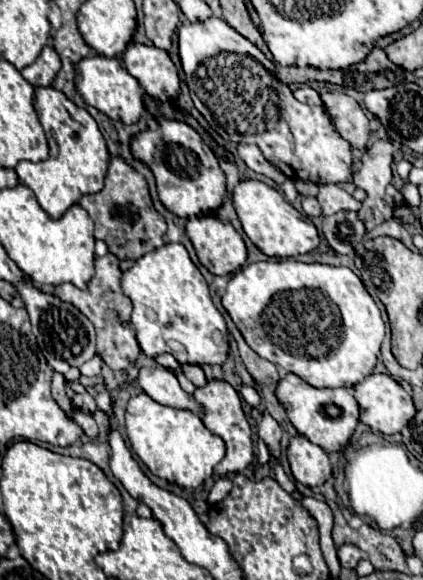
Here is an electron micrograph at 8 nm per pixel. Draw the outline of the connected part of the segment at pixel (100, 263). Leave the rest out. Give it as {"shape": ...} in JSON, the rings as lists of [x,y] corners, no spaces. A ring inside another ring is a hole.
{"shape":[[[106,254],[104,258],[96,258],[96,274],[88,282],[88,288],[86,290],[78,290],[72,284],[62,284],[58,288],[50,288],[50,292],[56,294],[58,298],[64,298],[66,302],[72,302],[94,324],[96,336],[98,336],[98,342],[96,342],[98,356],[112,370],[126,370],[138,358],[140,346],[136,342],[134,326],[130,322],[132,300],[120,288],[122,272],[120,272],[118,264],[120,264],[120,260],[114,254]]]}

